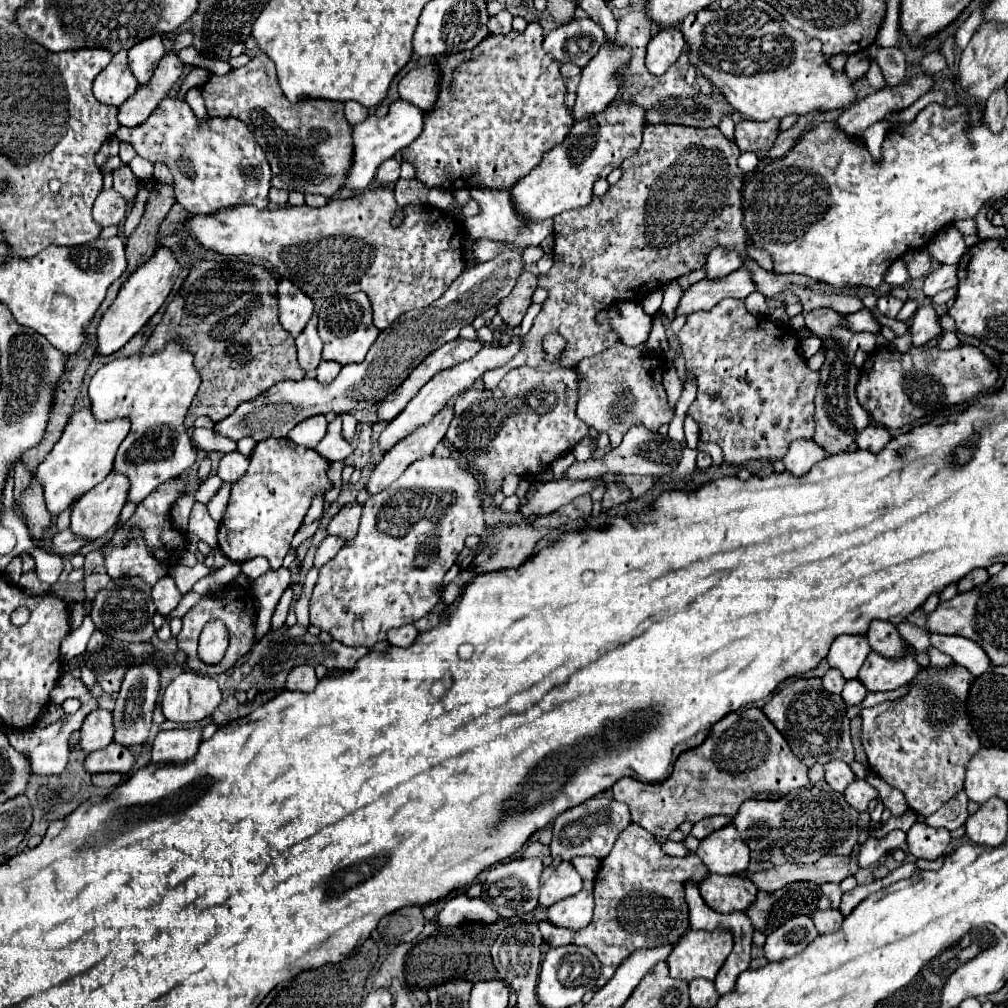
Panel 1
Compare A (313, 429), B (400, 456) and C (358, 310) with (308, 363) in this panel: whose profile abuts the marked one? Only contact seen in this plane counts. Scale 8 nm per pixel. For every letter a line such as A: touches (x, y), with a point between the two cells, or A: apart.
A: apart
B: apart
C: touches (319, 336)

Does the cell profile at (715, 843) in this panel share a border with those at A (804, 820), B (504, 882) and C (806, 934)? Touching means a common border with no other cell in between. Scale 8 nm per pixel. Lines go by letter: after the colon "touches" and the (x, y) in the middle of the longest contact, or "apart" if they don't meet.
A: touches (744, 843)
B: apart
C: apart

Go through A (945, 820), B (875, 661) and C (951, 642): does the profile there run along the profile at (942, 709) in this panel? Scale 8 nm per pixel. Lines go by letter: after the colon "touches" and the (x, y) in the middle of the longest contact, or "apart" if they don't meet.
A: touches (944, 802)
B: touches (915, 674)
C: touches (966, 669)

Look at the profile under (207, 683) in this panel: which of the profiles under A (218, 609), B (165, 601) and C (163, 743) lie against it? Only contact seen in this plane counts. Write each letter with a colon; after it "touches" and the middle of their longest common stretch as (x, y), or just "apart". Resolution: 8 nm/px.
A: touches (202, 674)
B: apart
C: touches (187, 725)

